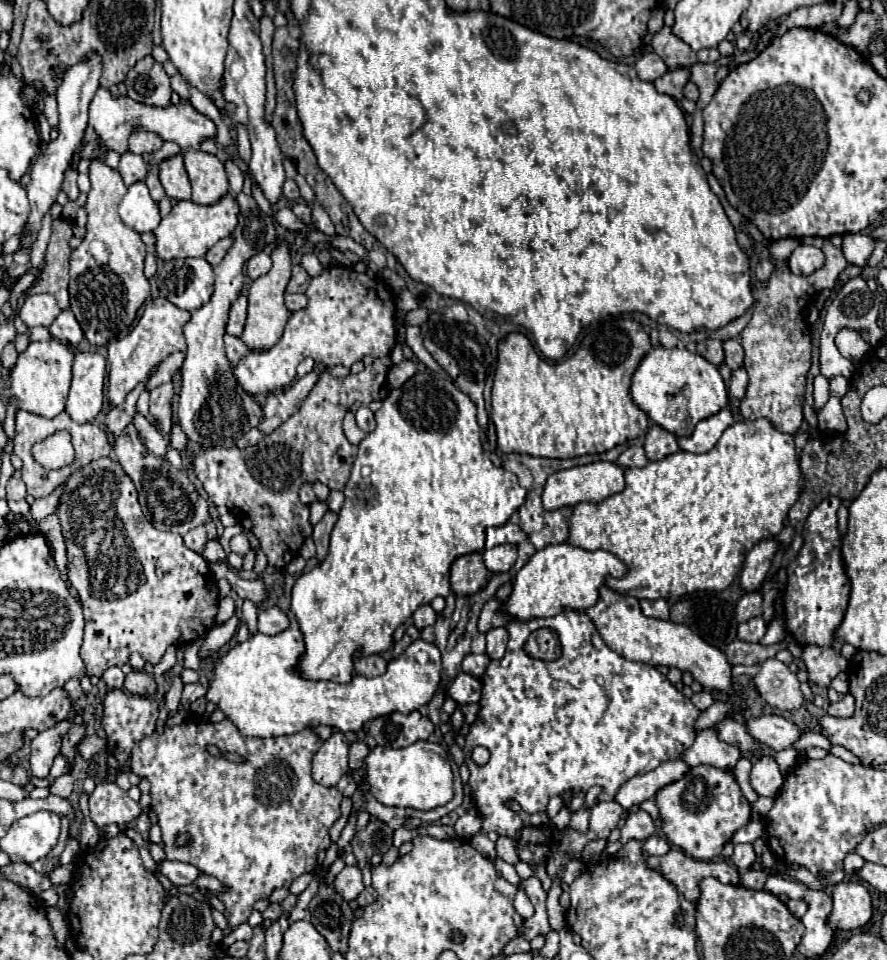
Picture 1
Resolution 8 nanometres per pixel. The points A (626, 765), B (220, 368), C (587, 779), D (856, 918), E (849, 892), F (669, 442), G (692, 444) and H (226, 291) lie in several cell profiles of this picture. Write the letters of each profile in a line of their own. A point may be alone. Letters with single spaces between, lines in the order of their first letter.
A C
B H
D E
F
G

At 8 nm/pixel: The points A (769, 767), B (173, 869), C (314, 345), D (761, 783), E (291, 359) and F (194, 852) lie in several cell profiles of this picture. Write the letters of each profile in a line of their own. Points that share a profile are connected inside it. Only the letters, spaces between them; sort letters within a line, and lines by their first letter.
A D
B
C E
F

